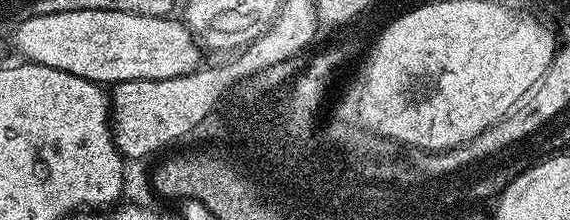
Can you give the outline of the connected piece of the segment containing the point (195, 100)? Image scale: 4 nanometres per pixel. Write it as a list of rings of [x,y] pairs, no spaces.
[[[202,67],[202,76],[189,73],[176,79],[119,81],[109,99],[114,142],[123,158],[138,161],[153,153],[161,154],[169,146],[169,139],[190,129],[206,113],[215,96],[224,87],[231,86],[232,79],[238,78],[238,73],[242,73],[242,69],[234,69],[234,73],[207,73]]]

